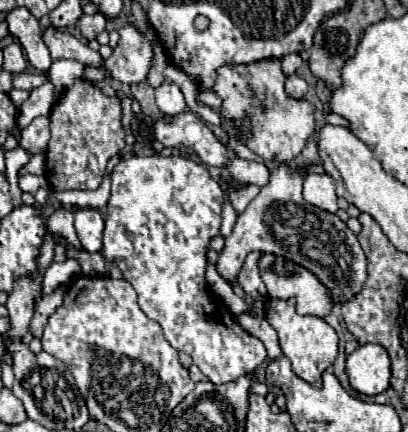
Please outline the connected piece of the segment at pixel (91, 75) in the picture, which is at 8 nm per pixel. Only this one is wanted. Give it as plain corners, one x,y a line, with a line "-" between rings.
125,24
121,30
121,40
113,48
113,54
105,60
103,66
87,66
83,78
91,82
105,82
115,80
121,84
139,84
145,82
151,62
153,62
153,48
147,36
135,28
133,24

